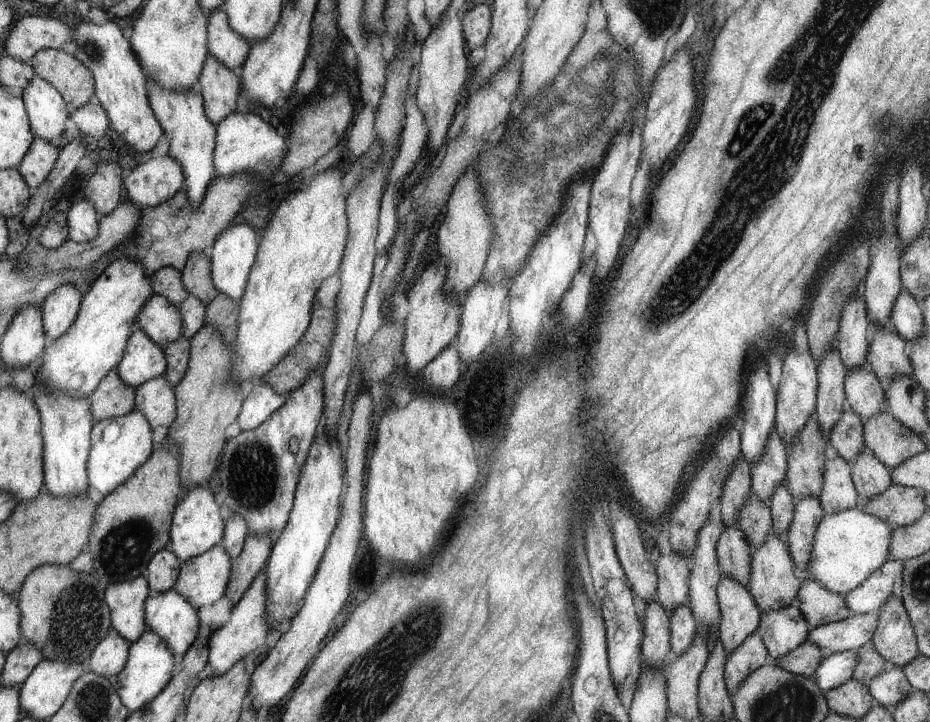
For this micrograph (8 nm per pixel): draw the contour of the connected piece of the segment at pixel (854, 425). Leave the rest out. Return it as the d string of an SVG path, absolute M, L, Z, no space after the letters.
M847 407L842 412L842 418L838 418L832 426L832 432L826 436L846 462L852 463L862 454L865 446L862 428L863 422L858 414Z

